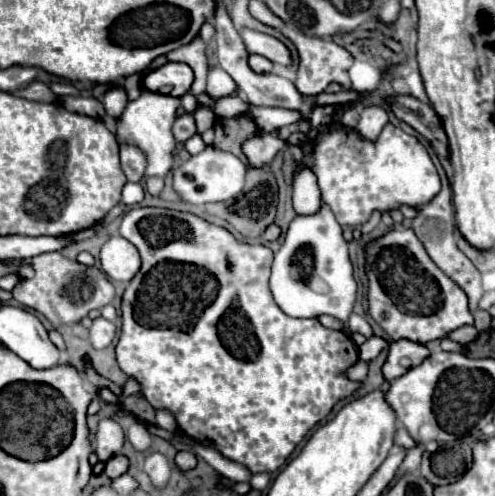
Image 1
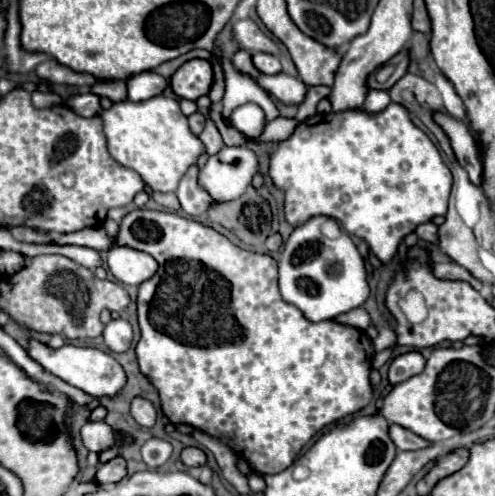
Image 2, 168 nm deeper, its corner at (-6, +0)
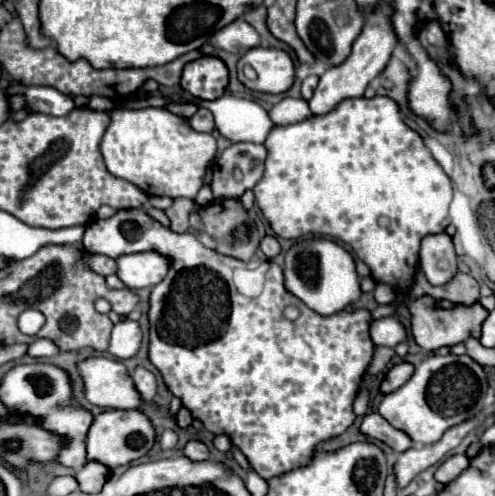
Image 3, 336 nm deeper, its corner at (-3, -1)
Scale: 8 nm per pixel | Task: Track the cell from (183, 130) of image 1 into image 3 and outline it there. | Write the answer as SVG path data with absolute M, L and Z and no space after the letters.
M199 108L199 110L191 116L189 124L191 124L197 132L213 132L213 130L215 130L213 114L211 114L207 108Z

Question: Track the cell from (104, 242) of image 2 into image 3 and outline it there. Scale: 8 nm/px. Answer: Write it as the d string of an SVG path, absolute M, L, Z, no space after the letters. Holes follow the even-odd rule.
M117 210L107 220L95 220L87 226L83 248L89 254L105 254L111 258L145 250L155 250L171 258L167 278L151 290L149 360L163 374L167 388L191 410L193 418L201 420L213 434L229 434L261 478L271 480L273 476L309 464L319 442L343 434L353 424L353 400L375 350L369 338L369 324L373 320L369 310L341 310L331 316L321 316L285 288L283 270L273 262L261 296L247 298L235 290L233 270L257 268L259 260L241 262L221 256L205 248L195 234L175 234L143 210ZM289 304L301 310L301 316L293 322L283 316Z

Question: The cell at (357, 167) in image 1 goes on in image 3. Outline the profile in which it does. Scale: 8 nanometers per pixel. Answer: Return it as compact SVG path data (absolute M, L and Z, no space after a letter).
M387 96L343 100L325 116L311 116L297 124L275 126L265 146L269 150L265 174L253 188L253 194L271 230L285 240L321 236L341 240L371 268L371 278L375 282L389 284L395 294L409 294L419 266L421 240L429 234L445 232L451 224L449 204L453 188L449 176L431 156L421 136L401 120L395 100Z

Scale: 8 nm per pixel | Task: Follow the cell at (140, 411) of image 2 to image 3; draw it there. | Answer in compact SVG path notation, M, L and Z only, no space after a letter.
M137 366L135 372L133 372L133 382L137 386L137 390L141 392L143 400L153 400L155 392L157 392L157 380L155 380L155 374L149 372L147 368L143 366Z

